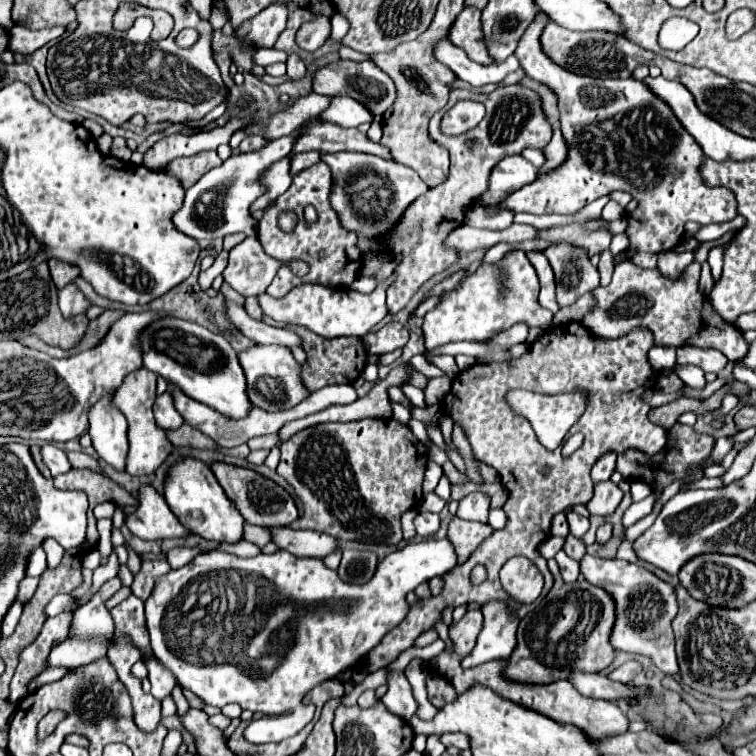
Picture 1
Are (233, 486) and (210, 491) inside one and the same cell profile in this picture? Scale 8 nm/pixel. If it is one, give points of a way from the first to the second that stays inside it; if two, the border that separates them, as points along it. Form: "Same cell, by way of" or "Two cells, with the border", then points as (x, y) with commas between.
Two cells, with the border (211, 465), (212, 472), (214, 473), (216, 480), (224, 489), (226, 496), (232, 501), (232, 504), (238, 509), (238, 512), (240, 512), (245, 522)

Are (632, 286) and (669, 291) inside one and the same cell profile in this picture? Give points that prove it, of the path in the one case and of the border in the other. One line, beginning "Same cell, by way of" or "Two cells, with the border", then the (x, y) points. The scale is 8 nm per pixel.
Same cell, by way of (653, 296)

